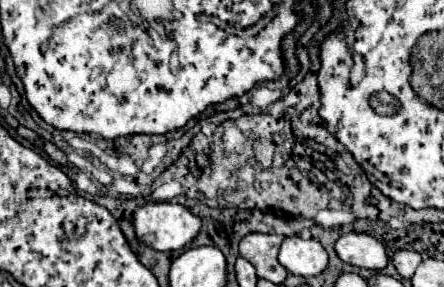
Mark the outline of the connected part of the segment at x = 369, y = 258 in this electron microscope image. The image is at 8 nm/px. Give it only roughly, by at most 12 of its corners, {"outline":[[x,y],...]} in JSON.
{"outline":[[365,232],[343,234],[335,252],[357,268],[383,270],[385,246]]}

